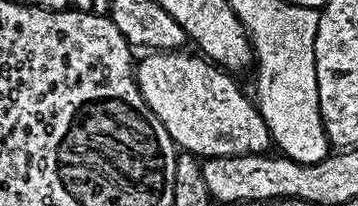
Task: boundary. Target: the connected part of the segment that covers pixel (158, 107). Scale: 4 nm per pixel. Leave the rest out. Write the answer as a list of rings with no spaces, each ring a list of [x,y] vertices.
[[[188,50],[174,52],[149,51],[135,65],[136,84],[140,88],[142,98],[150,110],[166,126],[173,144],[177,149],[190,152],[197,158],[209,156],[247,156],[264,154],[273,147],[271,134],[267,124],[260,116],[257,105],[244,97],[244,92],[235,84],[233,77],[225,69],[215,65],[203,55],[191,56]]]

